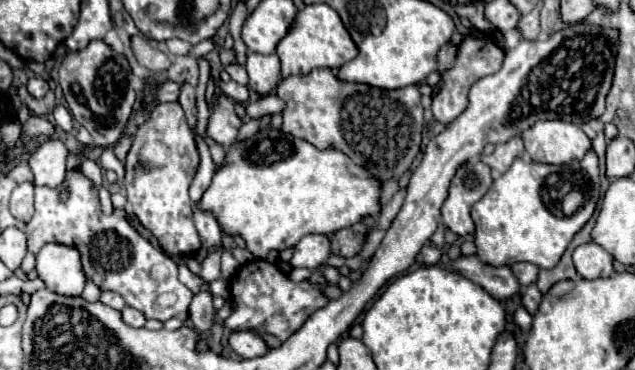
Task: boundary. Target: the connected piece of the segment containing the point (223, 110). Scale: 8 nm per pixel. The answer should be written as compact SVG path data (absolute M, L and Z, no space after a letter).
M225 94L219 96L219 104L213 106L207 132L217 144L225 148L229 148L235 142L237 132L239 132L239 116L235 114L233 100L229 96Z

